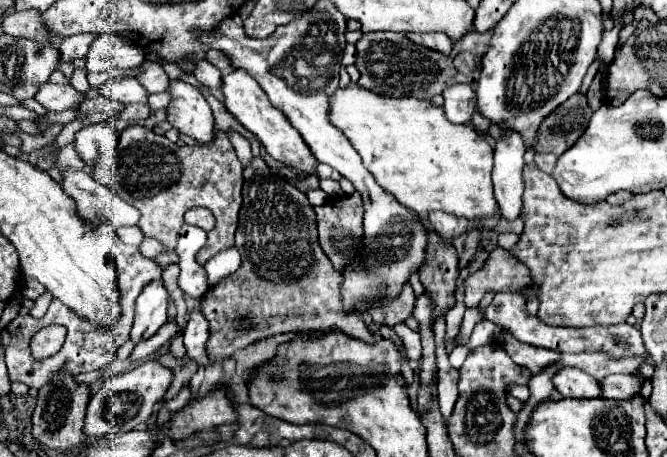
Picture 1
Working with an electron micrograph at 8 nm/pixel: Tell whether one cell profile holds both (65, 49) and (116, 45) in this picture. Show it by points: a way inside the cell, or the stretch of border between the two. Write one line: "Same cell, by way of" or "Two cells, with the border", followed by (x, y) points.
Two cells, with the border (86, 57), (88, 55), (88, 52), (90, 51), (90, 46), (92, 45), (92, 42), (96, 40), (97, 35)

